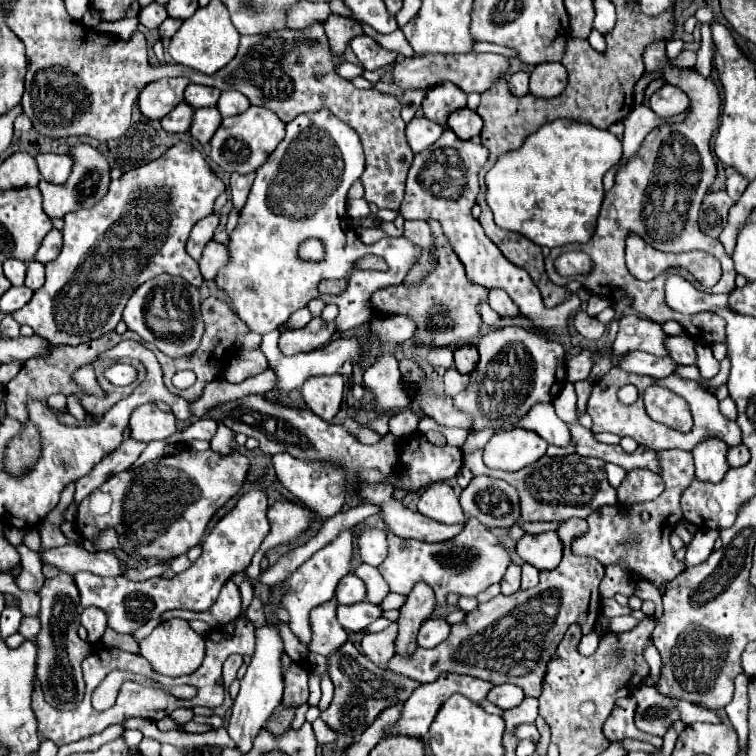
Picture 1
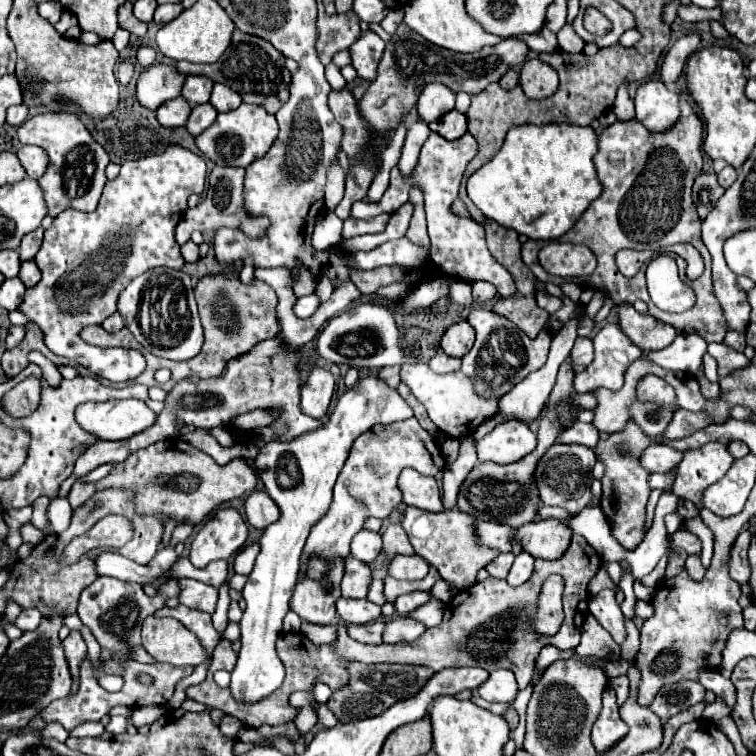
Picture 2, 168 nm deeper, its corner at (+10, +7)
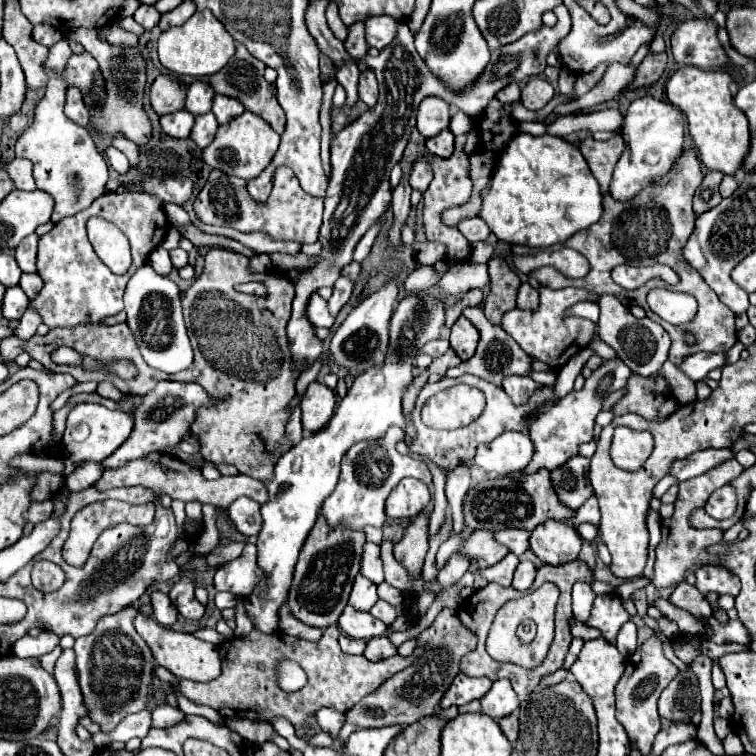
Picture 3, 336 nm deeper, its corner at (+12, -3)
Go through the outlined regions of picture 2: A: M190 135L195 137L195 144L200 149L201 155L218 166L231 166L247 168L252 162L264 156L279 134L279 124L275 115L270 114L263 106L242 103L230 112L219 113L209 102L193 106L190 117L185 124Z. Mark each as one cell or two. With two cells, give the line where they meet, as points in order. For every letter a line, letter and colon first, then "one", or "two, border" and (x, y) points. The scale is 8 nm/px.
A: two, border (219, 113), (214, 121), (195, 137)

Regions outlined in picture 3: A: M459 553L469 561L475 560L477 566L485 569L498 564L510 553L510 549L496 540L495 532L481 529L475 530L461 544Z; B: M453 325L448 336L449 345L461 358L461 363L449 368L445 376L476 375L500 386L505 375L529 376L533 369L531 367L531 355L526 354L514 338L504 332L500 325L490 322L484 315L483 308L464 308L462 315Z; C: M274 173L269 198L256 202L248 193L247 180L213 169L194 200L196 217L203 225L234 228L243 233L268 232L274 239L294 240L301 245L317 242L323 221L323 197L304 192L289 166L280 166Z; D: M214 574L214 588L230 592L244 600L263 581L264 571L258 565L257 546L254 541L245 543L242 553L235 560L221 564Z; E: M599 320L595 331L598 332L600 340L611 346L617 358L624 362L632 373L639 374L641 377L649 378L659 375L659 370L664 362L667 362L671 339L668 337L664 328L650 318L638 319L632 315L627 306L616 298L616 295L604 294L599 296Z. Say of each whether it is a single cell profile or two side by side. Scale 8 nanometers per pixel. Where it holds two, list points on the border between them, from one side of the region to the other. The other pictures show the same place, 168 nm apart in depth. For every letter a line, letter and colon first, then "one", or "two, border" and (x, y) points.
A: one
B: two, border (462, 315), (476, 328), (478, 341), (472, 355), (461, 361)
C: one
D: one
E: one

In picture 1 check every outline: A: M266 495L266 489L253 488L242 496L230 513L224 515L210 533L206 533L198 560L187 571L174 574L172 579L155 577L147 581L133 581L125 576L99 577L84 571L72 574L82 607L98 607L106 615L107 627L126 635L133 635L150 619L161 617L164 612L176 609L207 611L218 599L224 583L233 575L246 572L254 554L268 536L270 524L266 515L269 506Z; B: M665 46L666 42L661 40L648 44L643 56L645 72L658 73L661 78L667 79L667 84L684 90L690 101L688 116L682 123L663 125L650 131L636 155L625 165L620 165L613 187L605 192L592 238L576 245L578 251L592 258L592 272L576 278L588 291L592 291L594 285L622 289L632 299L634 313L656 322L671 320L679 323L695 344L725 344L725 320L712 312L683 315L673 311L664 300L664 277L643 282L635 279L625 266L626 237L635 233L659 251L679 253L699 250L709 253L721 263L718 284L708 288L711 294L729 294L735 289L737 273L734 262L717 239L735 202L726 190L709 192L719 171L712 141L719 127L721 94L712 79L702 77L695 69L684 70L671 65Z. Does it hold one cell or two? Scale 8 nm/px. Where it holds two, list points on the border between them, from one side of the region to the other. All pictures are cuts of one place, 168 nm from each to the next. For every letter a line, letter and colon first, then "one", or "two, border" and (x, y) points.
A: one
B: two, border (708, 191), (703, 196), (697, 222), (699, 228), (705, 234), (716, 238)

